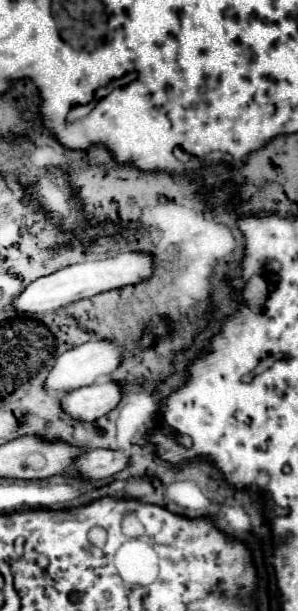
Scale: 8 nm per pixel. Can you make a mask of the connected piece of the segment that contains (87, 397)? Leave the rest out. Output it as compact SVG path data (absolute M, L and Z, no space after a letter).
M106 381L102 385L80 387L76 391L62 395L60 409L76 421L96 421L98 417L114 409L118 401L120 401L118 383Z

